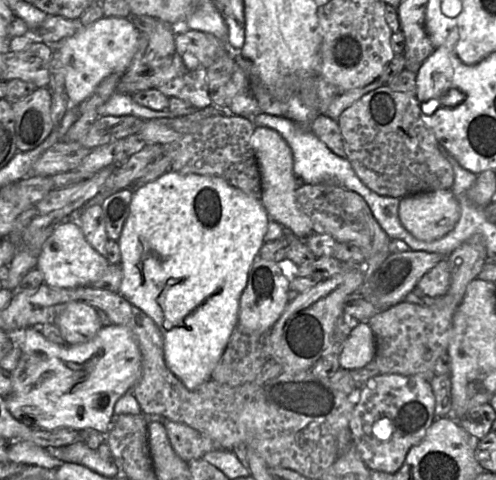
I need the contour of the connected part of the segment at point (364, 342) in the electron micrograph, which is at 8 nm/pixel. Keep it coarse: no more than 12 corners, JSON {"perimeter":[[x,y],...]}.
{"perimeter":[[368,322],[347,338],[340,368],[353,371],[375,359],[376,340]]}

